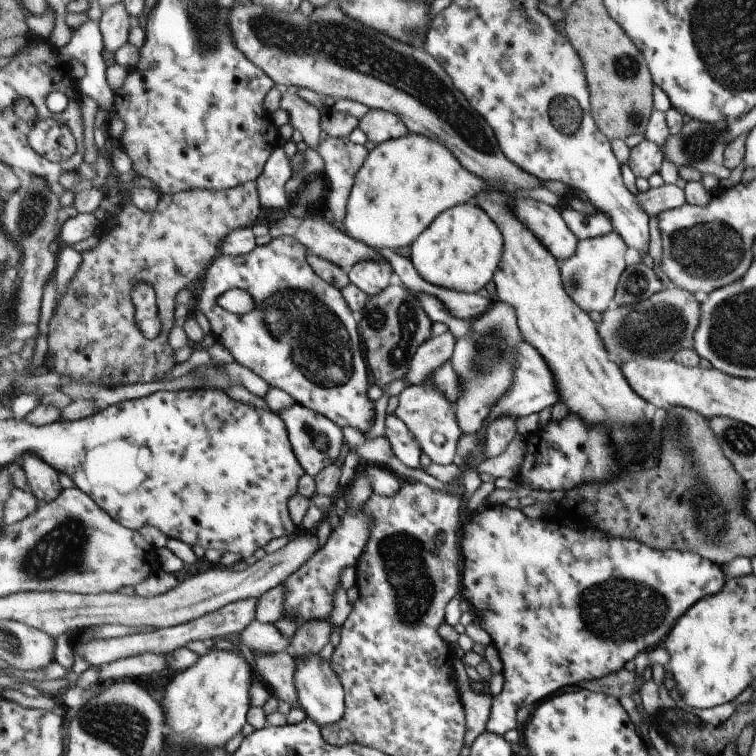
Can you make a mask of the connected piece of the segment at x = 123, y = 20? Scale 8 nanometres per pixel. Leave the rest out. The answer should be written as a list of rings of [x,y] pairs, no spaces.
[[[124,2],[103,10],[100,28],[104,50],[113,55],[122,48],[129,40],[129,30],[133,24],[133,18],[129,15]]]

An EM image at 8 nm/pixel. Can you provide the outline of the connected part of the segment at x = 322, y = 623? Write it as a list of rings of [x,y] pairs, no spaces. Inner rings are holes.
[[[307,620],[305,626],[299,626],[293,635],[293,642],[287,652],[297,661],[307,654],[319,654],[331,638],[333,632],[329,620]]]

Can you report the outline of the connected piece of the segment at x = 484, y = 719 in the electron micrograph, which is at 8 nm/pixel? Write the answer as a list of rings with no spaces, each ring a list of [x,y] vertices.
[[[455,658],[455,678],[458,680],[462,691],[462,701],[466,708],[467,734],[465,745],[473,746],[478,736],[481,736],[487,728],[487,722],[491,720],[494,697],[491,693],[475,693],[471,688],[471,679],[467,676],[467,670],[463,666],[464,659]]]

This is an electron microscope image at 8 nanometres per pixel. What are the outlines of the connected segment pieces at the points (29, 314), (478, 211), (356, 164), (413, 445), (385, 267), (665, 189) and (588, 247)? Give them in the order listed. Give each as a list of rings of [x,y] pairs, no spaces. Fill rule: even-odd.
[[[24,176],[22,188],[17,193],[6,196],[1,203],[3,224],[24,253],[19,266],[22,287],[17,293],[15,308],[15,322],[19,325],[37,325],[40,322],[44,289],[56,270],[57,256],[51,252],[49,246],[54,240],[60,239],[63,224],[80,214],[73,204],[63,207],[62,198],[57,198],[57,194],[53,194],[47,183],[38,177]]]
[[[463,204],[439,215],[411,247],[413,264],[427,282],[449,290],[479,293],[503,260],[505,238],[491,216],[477,204]]]
[[[329,137],[321,141],[316,152],[325,162],[324,176],[329,183],[326,214],[337,222],[347,218],[347,204],[355,178],[369,156],[364,145],[354,144],[353,140]]]
[[[396,412],[385,419],[385,436],[390,440],[395,456],[409,468],[421,467],[423,451],[412,430],[397,416]]]
[[[386,258],[363,259],[357,262],[348,274],[351,282],[363,289],[369,297],[381,294],[397,278],[391,260]]]
[[[674,183],[651,188],[647,192],[639,191],[635,196],[649,216],[659,216],[661,212],[679,208],[687,203],[684,189]]]
[[[619,234],[603,235],[580,241],[577,252],[560,262],[566,291],[583,310],[595,310],[603,314],[614,306],[617,287],[628,267],[625,254],[629,247],[625,238]]]

